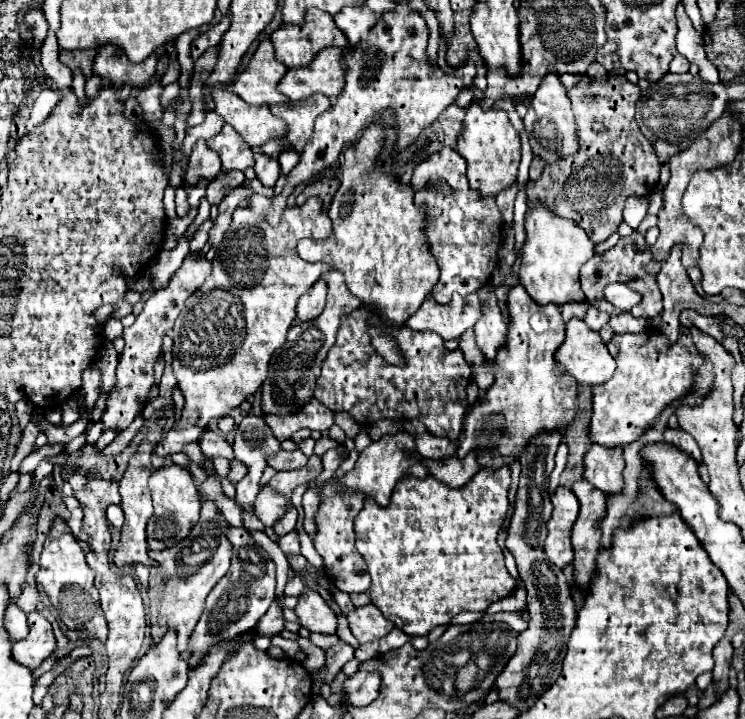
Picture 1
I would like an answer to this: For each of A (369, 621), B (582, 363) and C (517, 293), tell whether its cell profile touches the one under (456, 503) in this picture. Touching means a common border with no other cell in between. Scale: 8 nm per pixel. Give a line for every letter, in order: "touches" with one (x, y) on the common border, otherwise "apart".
A: touches (383, 614)
B: apart
C: touches (495, 466)

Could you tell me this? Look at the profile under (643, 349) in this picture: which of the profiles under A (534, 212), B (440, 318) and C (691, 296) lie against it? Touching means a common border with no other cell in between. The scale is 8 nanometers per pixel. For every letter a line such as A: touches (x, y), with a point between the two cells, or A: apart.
A: apart
B: apart
C: touches (666, 336)

